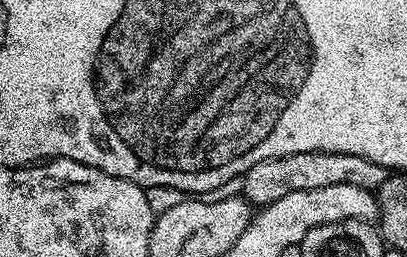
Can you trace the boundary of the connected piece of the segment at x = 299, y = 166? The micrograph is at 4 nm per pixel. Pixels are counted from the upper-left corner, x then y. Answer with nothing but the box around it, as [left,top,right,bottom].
[242,152,390,208]

